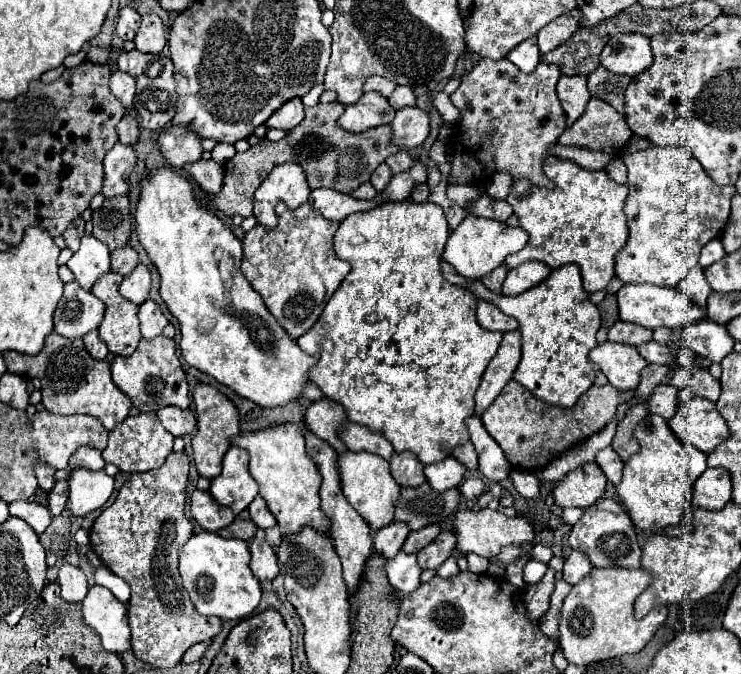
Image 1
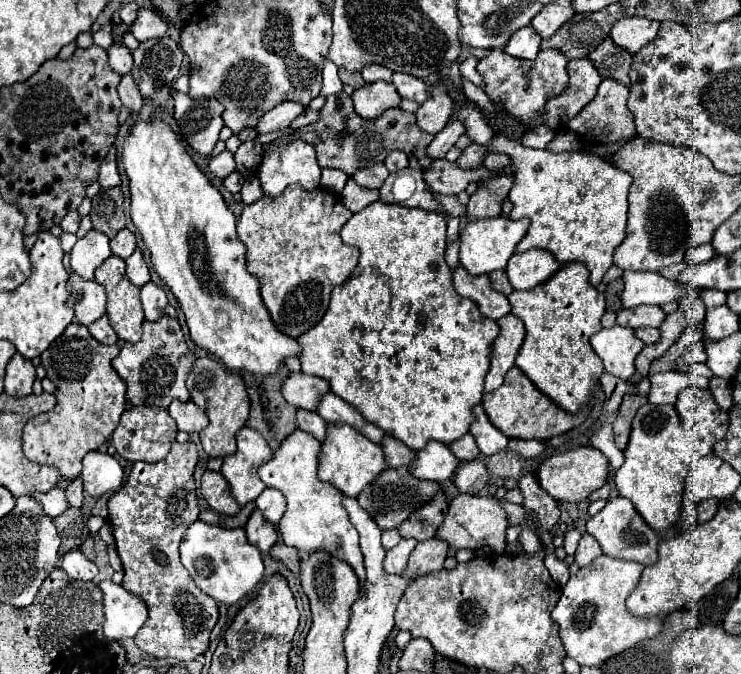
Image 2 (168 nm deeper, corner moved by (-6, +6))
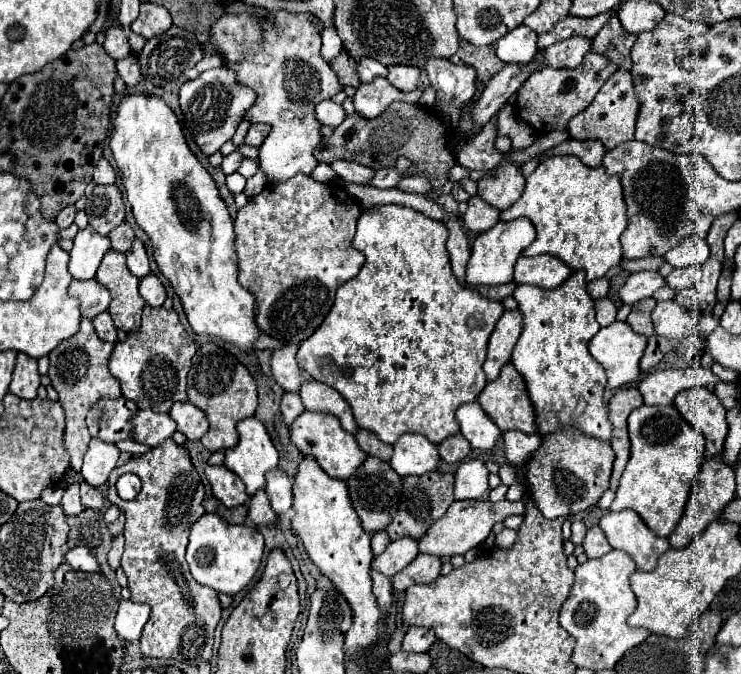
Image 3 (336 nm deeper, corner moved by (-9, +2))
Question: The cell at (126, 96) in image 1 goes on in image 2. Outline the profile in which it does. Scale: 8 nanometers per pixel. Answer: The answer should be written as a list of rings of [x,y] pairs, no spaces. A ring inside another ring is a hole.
[[[114,44],[114,46],[108,48],[108,64],[110,64],[110,68],[112,68],[116,74],[120,74],[120,76],[130,74],[132,68],[134,68],[132,54],[130,54],[130,50],[128,50],[124,44],[120,44],[120,46]]]

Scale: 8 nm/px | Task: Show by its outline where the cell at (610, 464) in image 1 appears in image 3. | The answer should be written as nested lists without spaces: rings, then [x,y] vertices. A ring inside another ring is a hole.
[[[577,270],[573,272],[561,286],[553,290],[541,290],[537,286],[517,286],[513,292],[515,300],[519,302],[519,310],[523,314],[523,332],[519,342],[515,344],[511,364],[515,370],[523,376],[529,400],[535,410],[535,426],[539,434],[549,434],[555,430],[561,430],[565,426],[573,426],[581,432],[587,432],[587,436],[595,436],[601,440],[611,438],[611,424],[607,422],[607,410],[603,402],[603,390],[605,390],[605,370],[597,360],[589,354],[587,344],[589,340],[599,332],[599,324],[595,320],[595,302],[587,292],[585,276]]]

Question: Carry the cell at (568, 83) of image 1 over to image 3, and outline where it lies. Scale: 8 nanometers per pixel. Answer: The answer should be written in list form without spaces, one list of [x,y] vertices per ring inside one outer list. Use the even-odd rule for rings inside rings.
[[[589,52],[577,68],[543,68],[527,78],[527,82],[517,90],[517,114],[535,130],[535,132],[551,132],[565,130],[567,122],[585,110],[605,80],[617,70],[603,54]]]

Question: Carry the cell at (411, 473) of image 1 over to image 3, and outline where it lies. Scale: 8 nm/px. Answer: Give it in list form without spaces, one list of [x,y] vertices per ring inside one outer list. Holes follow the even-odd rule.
[[[363,428],[355,434],[355,438],[357,438],[359,448],[361,448],[365,454],[373,454],[373,456],[377,456],[377,458],[381,458],[381,460],[389,462],[391,454],[393,454],[393,446],[389,446],[389,444],[381,442],[373,432],[363,430]]]

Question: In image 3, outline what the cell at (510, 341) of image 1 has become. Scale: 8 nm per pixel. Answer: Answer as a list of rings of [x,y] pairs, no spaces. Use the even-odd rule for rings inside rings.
[[[505,310],[503,316],[497,320],[495,330],[491,332],[487,358],[483,364],[483,370],[489,380],[497,378],[501,366],[511,360],[511,352],[521,336],[521,330],[523,330],[521,312],[519,310]]]

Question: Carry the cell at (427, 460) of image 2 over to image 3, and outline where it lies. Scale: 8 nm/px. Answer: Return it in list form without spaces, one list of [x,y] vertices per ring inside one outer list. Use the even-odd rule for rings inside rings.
[[[401,434],[393,444],[389,466],[399,476],[421,476],[437,470],[437,446],[421,434]]]

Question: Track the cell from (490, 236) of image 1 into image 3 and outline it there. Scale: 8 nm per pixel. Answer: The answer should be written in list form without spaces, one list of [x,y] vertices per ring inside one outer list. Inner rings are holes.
[[[517,218],[511,222],[497,222],[487,232],[481,232],[471,248],[471,258],[467,262],[467,274],[465,282],[469,286],[499,286],[513,280],[513,266],[517,258],[521,256],[523,248],[527,248],[535,240],[535,228],[529,222],[529,218]]]

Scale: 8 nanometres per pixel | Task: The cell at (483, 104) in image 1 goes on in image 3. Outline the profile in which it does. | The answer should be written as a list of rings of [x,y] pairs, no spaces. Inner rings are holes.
[[[573,36],[563,42],[557,42],[545,50],[547,62],[543,66],[553,66],[553,68],[579,66],[579,62],[591,50],[591,46],[593,46],[593,38],[587,36]]]

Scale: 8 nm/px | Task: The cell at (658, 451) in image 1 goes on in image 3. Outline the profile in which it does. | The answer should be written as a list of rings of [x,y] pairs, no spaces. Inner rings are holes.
[[[639,406],[629,414],[629,438],[631,460],[621,476],[621,484],[615,492],[611,512],[625,508],[635,510],[651,532],[657,536],[669,536],[689,498],[691,480],[703,466],[703,434],[693,430],[675,406]]]

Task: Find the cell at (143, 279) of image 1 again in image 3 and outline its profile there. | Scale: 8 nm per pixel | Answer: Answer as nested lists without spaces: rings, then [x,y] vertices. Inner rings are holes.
[[[135,238],[133,246],[127,252],[127,268],[131,270],[131,274],[135,274],[137,278],[143,278],[149,274],[149,258],[147,258],[147,250],[145,244]]]

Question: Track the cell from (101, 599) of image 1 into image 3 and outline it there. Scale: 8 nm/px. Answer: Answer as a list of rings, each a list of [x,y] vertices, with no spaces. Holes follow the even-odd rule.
[[[121,600],[117,618],[115,618],[115,630],[121,640],[137,642],[141,638],[141,630],[145,622],[149,620],[149,606],[137,604],[131,600]]]

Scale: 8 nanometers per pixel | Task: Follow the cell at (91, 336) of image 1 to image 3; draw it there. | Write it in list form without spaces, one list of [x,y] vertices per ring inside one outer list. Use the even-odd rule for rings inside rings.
[[[107,312],[99,314],[93,318],[93,324],[95,324],[95,330],[97,330],[97,336],[101,340],[107,340],[107,342],[117,342],[117,328],[111,320],[111,316]]]

